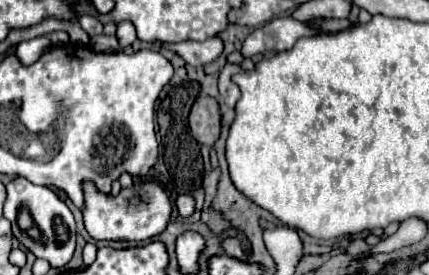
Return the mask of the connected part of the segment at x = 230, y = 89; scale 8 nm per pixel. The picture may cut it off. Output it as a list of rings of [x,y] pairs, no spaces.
[[[226,63],[226,67],[222,69],[220,73],[220,79],[218,79],[218,89],[220,89],[220,95],[224,99],[224,103],[228,107],[234,107],[236,101],[240,99],[240,89],[236,87],[236,83],[232,81],[232,75],[236,73],[244,73],[244,69],[240,65],[234,65],[234,63]]]

